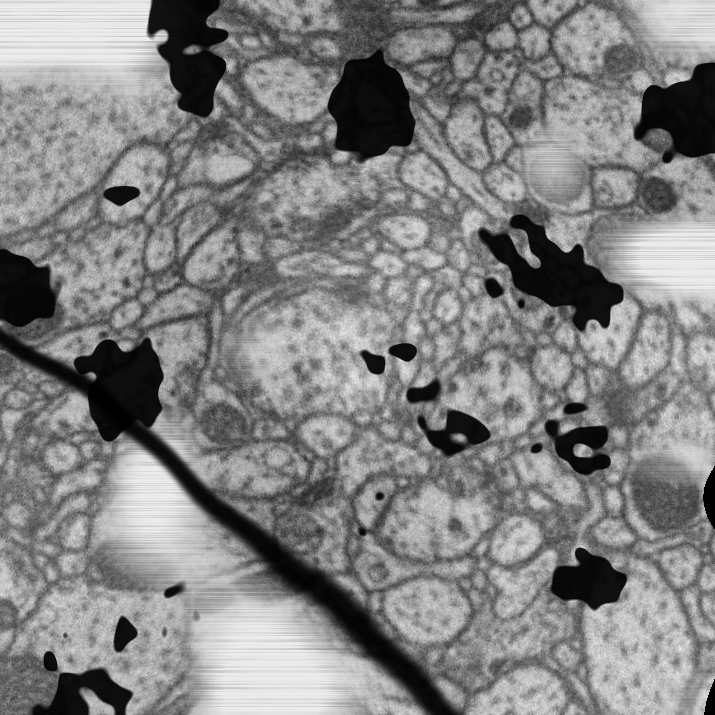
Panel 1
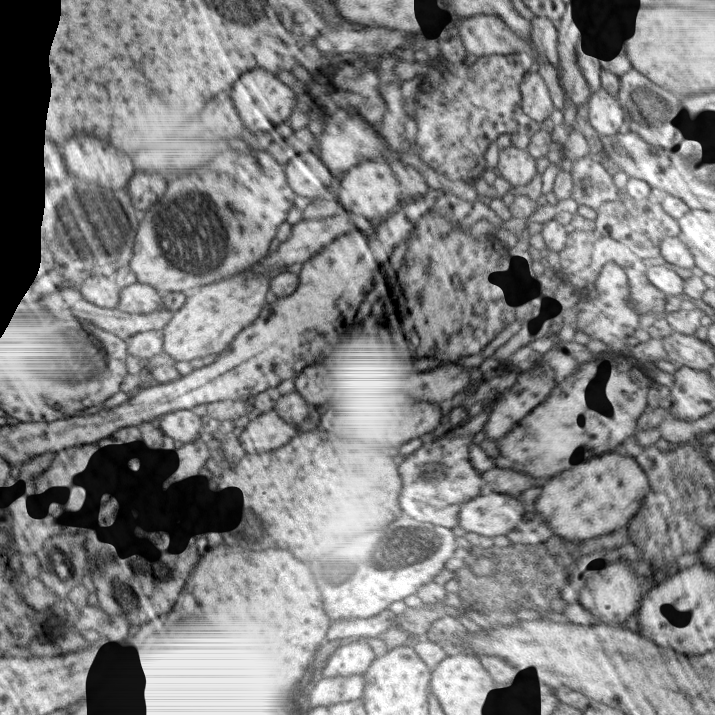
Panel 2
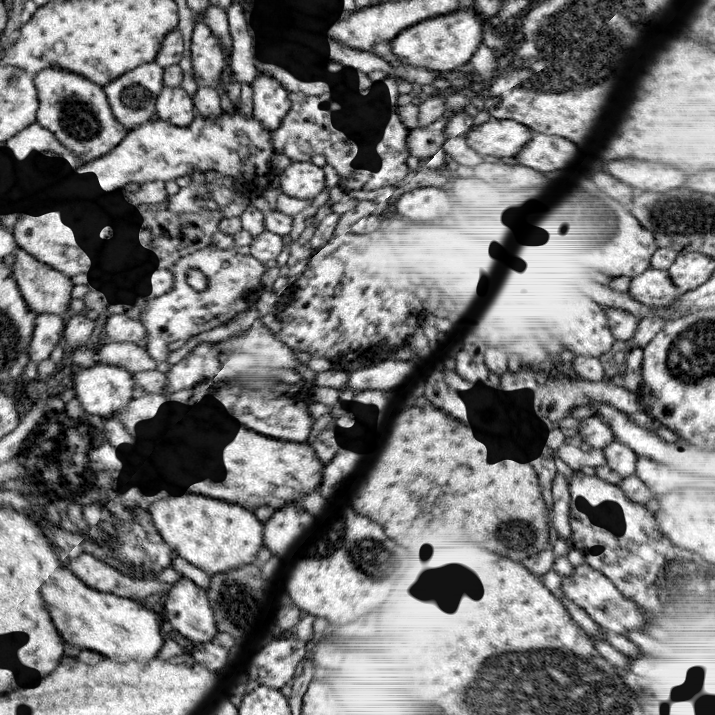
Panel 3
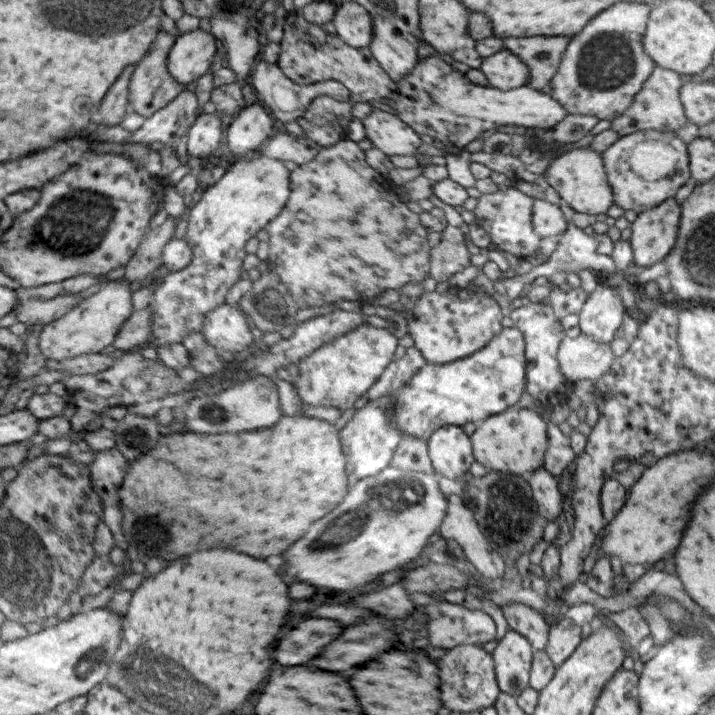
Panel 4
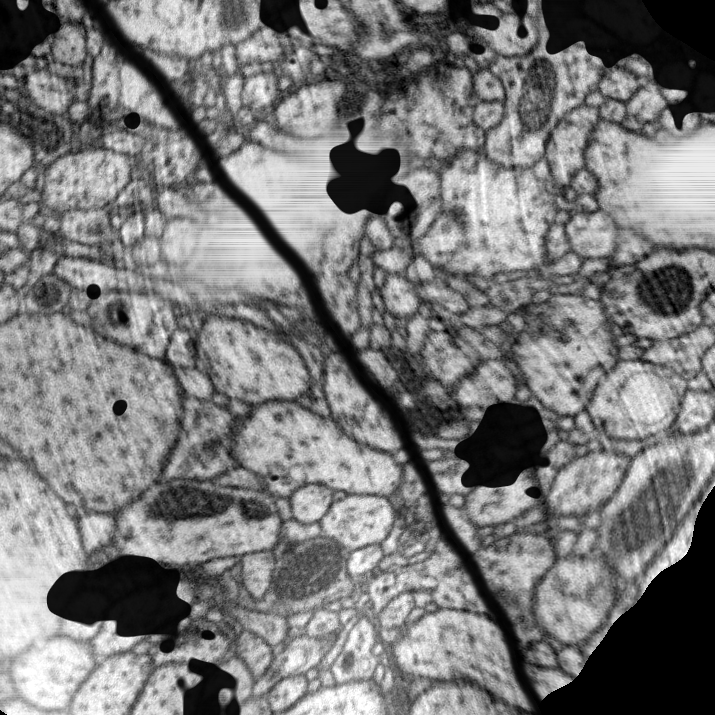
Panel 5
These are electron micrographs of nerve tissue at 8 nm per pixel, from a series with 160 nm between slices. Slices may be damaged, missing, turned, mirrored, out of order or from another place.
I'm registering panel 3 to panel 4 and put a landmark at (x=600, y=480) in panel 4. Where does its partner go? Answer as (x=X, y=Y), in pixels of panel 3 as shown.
(x=106, y=563)

